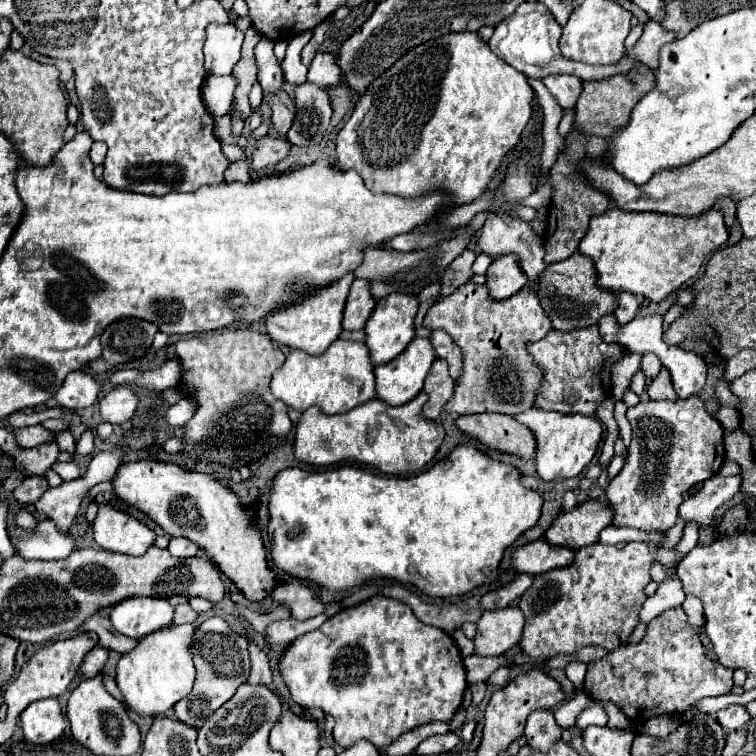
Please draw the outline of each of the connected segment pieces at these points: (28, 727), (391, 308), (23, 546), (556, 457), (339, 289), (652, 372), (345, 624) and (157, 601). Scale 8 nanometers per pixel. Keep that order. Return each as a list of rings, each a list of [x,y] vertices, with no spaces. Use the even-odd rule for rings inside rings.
[[[57,699],[35,701],[21,713],[21,727],[25,741],[35,745],[45,745],[57,741],[65,731],[65,719]]]
[[[393,293],[393,295],[383,297],[381,301],[377,301],[377,307],[375,307],[373,315],[369,317],[369,321],[365,325],[365,333],[367,333],[365,343],[371,351],[371,357],[373,357],[375,365],[391,361],[393,357],[403,353],[405,347],[413,341],[413,337],[415,337],[413,319],[417,315],[417,309],[419,309],[417,297],[407,295],[407,293]]]
[[[49,519],[41,521],[35,533],[17,527],[9,535],[15,551],[25,559],[63,559],[75,549],[75,537],[57,531],[57,525]]]
[[[531,407],[515,417],[519,423],[529,427],[537,439],[537,473],[545,481],[577,477],[595,457],[603,435],[603,425],[597,417],[589,415],[561,415],[557,411],[545,411]]]
[[[345,275],[341,281],[331,283],[329,287],[319,289],[317,293],[309,293],[307,297],[303,297],[301,301],[293,303],[287,309],[281,309],[273,315],[267,317],[265,325],[267,325],[267,333],[275,343],[283,343],[289,345],[293,349],[301,349],[305,353],[311,355],[321,355],[327,351],[327,347],[339,337],[339,333],[343,331],[341,327],[341,319],[343,319],[343,309],[345,309],[345,301],[349,297],[349,287],[355,281],[355,277]]]
[[[645,353],[645,355],[643,355],[643,359],[641,359],[641,371],[643,371],[649,379],[655,379],[661,367],[663,367],[663,365],[661,365],[661,361],[657,359],[655,353]]]
[[[375,595],[373,599],[369,601],[363,601],[355,607],[349,607],[349,609],[343,609],[339,613],[335,613],[333,617],[329,617],[319,629],[311,631],[311,633],[305,633],[303,637],[295,639],[285,657],[281,659],[281,673],[283,673],[283,679],[285,679],[285,685],[289,687],[291,691],[291,699],[299,705],[299,707],[319,707],[323,709],[325,713],[333,715],[335,719],[335,729],[333,729],[333,739],[341,745],[341,747],[351,747],[355,741],[359,739],[367,739],[371,741],[377,749],[385,749],[387,745],[391,745],[393,741],[399,739],[399,735],[415,729],[415,727],[421,727],[421,725],[427,725],[427,723],[433,723],[433,721],[451,721],[453,715],[457,713],[457,709],[461,707],[463,703],[463,693],[467,689],[467,679],[465,679],[465,665],[463,665],[463,659],[461,659],[461,653],[459,653],[459,647],[455,645],[453,637],[447,635],[445,631],[433,627],[433,625],[427,625],[423,621],[419,621],[411,607],[405,605],[403,601],[397,601],[397,599],[387,599],[387,597],[381,597],[381,595]]]
[[[129,597],[111,609],[111,623],[121,635],[143,639],[173,621],[175,607],[163,597]]]

